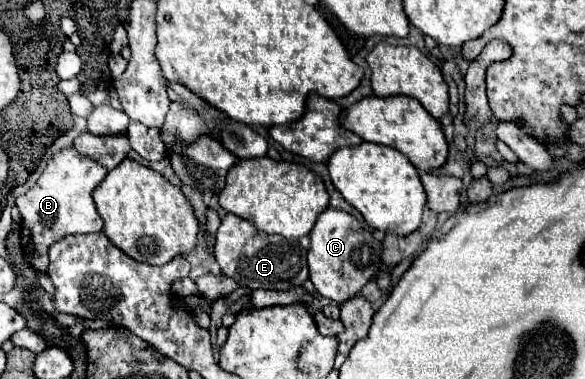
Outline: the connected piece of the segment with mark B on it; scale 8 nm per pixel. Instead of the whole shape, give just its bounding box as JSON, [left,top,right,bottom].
[16,146,108,272]

